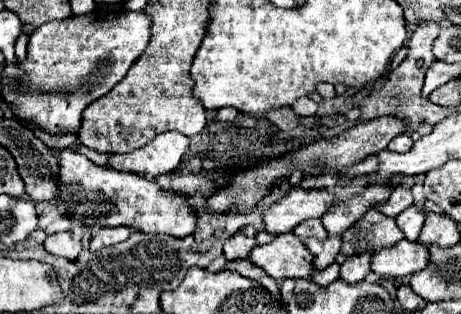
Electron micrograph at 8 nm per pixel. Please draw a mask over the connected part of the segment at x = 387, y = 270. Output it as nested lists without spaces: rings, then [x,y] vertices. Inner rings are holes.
[[[406,238],[390,248],[382,248],[372,256],[372,272],[386,278],[402,278],[424,270],[428,264],[428,248]]]

